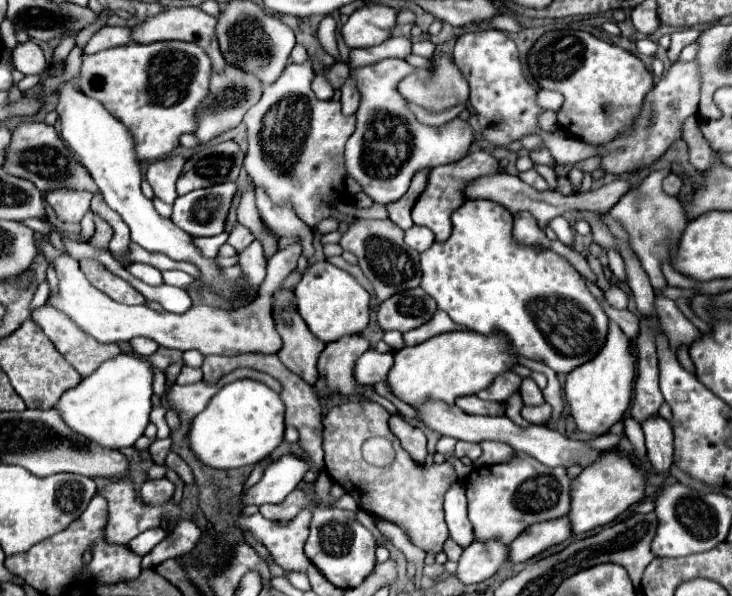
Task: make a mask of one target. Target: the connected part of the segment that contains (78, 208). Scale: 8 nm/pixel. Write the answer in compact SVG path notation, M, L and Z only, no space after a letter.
M62 188L56 192L48 192L46 200L54 208L58 220L80 224L84 214L90 210L92 194L90 192L70 192Z

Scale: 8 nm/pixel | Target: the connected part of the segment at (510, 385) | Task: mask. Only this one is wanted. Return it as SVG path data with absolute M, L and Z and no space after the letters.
M504 372L500 374L490 388L478 392L478 398L482 400L492 400L492 402L506 402L522 384L522 378L514 372Z

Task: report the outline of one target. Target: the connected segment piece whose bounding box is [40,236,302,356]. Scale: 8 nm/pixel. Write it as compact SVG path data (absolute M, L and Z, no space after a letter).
M48 236L40 240L40 250L44 258L54 266L60 280L58 294L50 296L48 304L62 310L68 318L80 324L80 328L84 328L84 332L94 336L98 342L122 342L122 340L146 336L156 340L160 346L176 348L182 352L198 350L202 356L210 356L210 354L234 356L244 352L278 354L278 350L282 348L282 338L274 328L274 320L270 318L272 314L268 312L268 296L272 296L272 292L276 292L282 286L288 274L296 268L296 260L302 254L302 246L300 242L296 242L284 250L278 250L268 260L268 274L260 286L260 300L252 304L252 316L244 320L244 316L228 316L228 312L224 312L222 308L214 308L206 304L192 304L182 314L170 314L170 312L156 312L148 306L128 306L128 304L114 302L110 296L94 288L84 276L84 272L78 268L78 260L54 248Z

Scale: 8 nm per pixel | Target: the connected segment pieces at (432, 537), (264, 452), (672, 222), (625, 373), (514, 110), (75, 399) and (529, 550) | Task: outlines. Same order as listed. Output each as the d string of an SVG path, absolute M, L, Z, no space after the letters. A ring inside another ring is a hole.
M348 400L334 406L324 418L324 462L328 476L344 486L348 494L358 502L360 510L374 514L380 520L388 520L406 530L410 542L424 552L438 554L446 542L448 528L444 522L444 494L458 480L454 466L448 462L442 464L418 464L402 450L398 438L388 428L388 410L372 400ZM372 436L384 436L392 442L396 458L390 466L378 468L362 458L362 444Z
M250 378L226 384L200 412L190 430L194 454L212 468L240 468L266 458L284 440L284 402L266 384Z
M670 170L652 172L636 190L626 192L620 198L620 202L610 210L610 214L624 224L624 228L626 228L626 232L630 236L632 250L640 258L642 268L648 272L650 282L652 282L652 286L656 290L660 290L660 288L666 286L666 280L664 280L662 270L660 270L660 262L668 260L670 244L682 236L682 232L684 232L686 224L688 224L680 200L674 198L674 196L668 196L662 190L662 180L668 174L670 174Z
M610 320L608 336L606 336L606 342L600 348L600 352L592 360L588 360L586 364L580 364L578 368L574 368L566 376L564 394L566 394L566 402L570 404L570 414L576 420L578 430L598 436L598 434L606 434L612 424L622 420L622 416L624 416L624 412L626 412L626 408L630 406L630 400L632 400L632 382L634 382L634 356L632 356L630 346L632 346L632 340L620 330L620 326L616 322Z
M494 28L468 32L462 34L454 46L454 62L466 80L470 78L470 106L476 110L480 128L484 130L482 136L496 146L510 146L524 136L534 134L540 128L538 116L544 112L544 108L536 104L539 87L532 75L531 79L524 76L516 40L512 40L510 34L512 32L500 32Z
M120 352L118 356L100 364L76 388L64 392L56 408L60 408L64 422L82 436L88 436L88 440L96 440L98 444L116 450L128 448L134 446L134 442L144 434L148 426L148 414L152 410L150 398L154 394L152 382L154 366L146 358Z
M568 516L556 520L544 520L528 526L512 544L510 544L510 560L526 562L528 558L540 554L542 550L560 544L572 536L572 522Z

